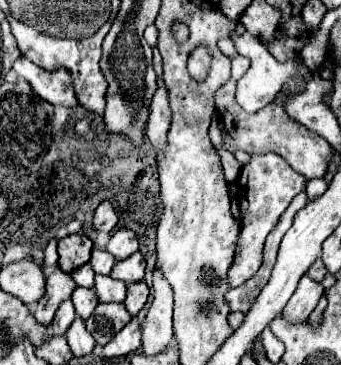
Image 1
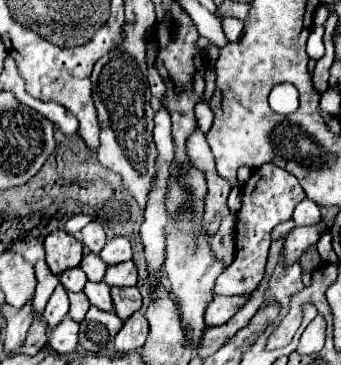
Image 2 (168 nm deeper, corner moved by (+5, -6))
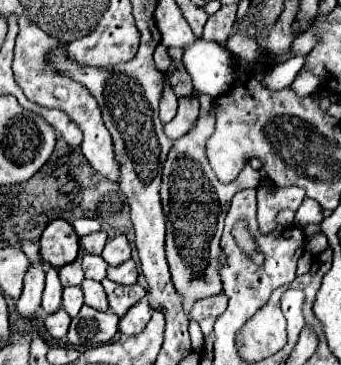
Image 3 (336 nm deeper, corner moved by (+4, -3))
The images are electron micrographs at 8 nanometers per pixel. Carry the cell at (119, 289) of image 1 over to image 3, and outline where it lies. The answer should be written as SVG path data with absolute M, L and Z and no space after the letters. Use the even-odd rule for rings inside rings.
M83 280L81 284L83 294L85 294L85 304L95 308L95 310L109 310L109 302L105 296L105 290L101 286L101 282L95 280Z

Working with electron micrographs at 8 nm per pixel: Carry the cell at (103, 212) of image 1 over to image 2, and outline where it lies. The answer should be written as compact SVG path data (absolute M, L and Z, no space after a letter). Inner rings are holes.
M92 221L82 229L82 243L92 253L100 253L102 251L102 247L106 243L106 235L104 235L104 229L102 229L102 225L98 221Z

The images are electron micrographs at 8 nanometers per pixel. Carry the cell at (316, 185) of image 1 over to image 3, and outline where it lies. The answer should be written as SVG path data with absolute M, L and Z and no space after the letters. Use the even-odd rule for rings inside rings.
M305 198L303 204L299 206L299 210L295 212L295 224L299 228L307 226L307 224L319 224L323 220L323 208L319 208L319 204L315 204L315 200Z

